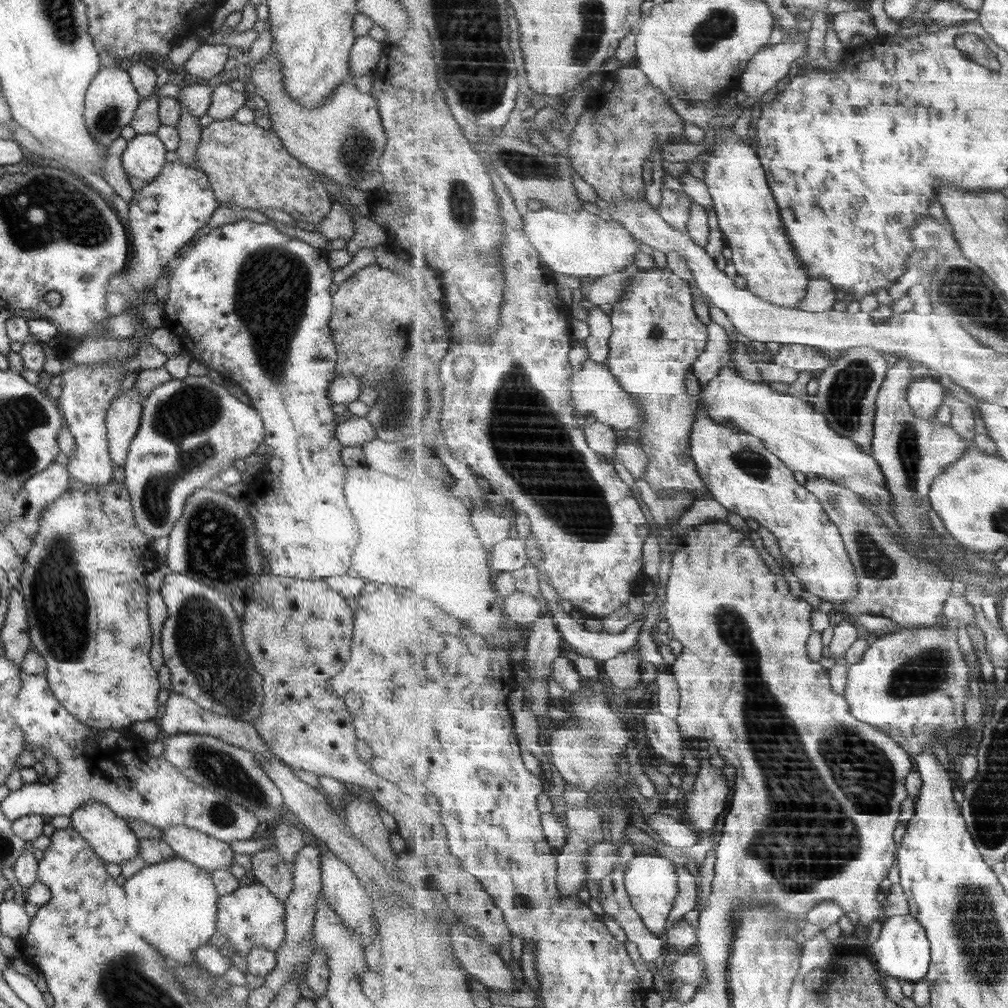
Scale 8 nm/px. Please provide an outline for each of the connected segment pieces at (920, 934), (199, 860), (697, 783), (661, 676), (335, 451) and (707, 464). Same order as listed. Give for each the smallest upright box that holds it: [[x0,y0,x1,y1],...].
[[866,915,932,983],[160,824,232,873],[684,738,729,835],[656,664,680,719],[163,219,359,581],[691,409,859,604]]

